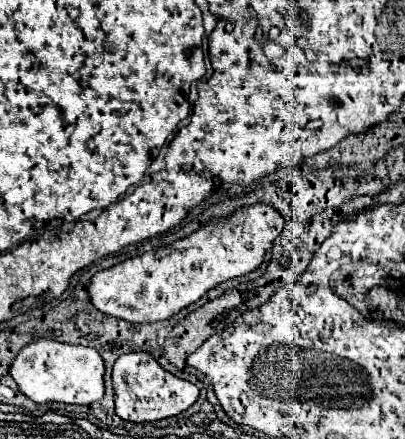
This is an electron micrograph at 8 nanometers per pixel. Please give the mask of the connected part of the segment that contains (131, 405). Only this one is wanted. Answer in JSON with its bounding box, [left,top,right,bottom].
[113,352,199,422]

